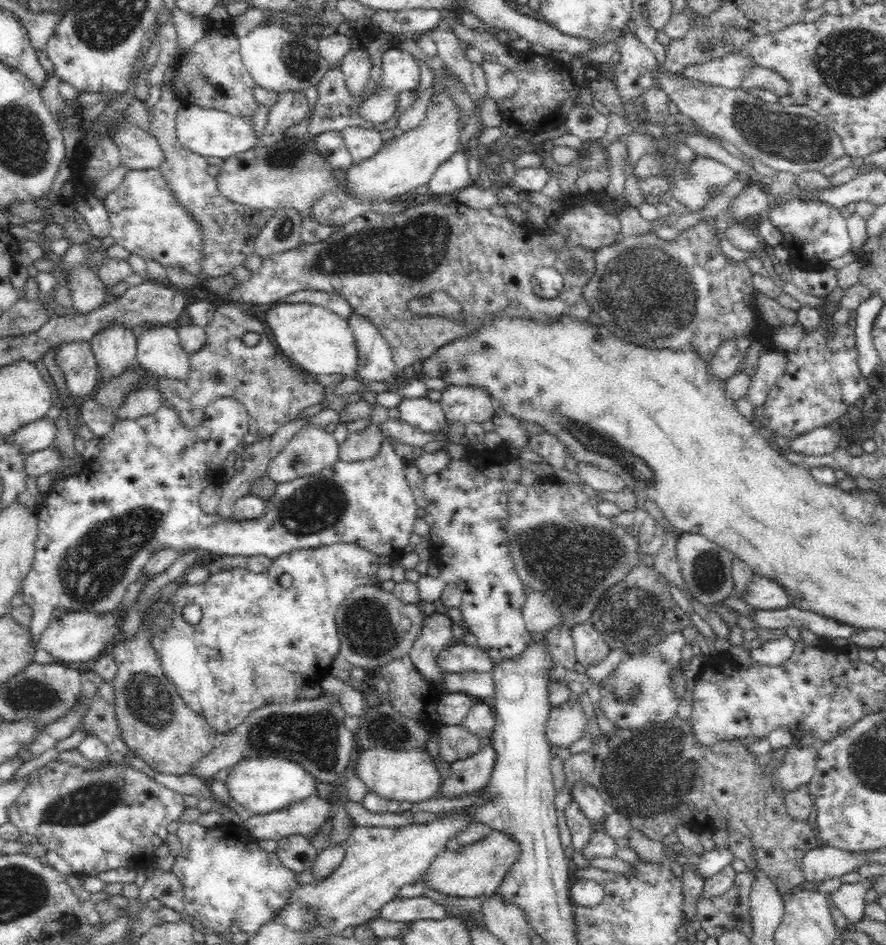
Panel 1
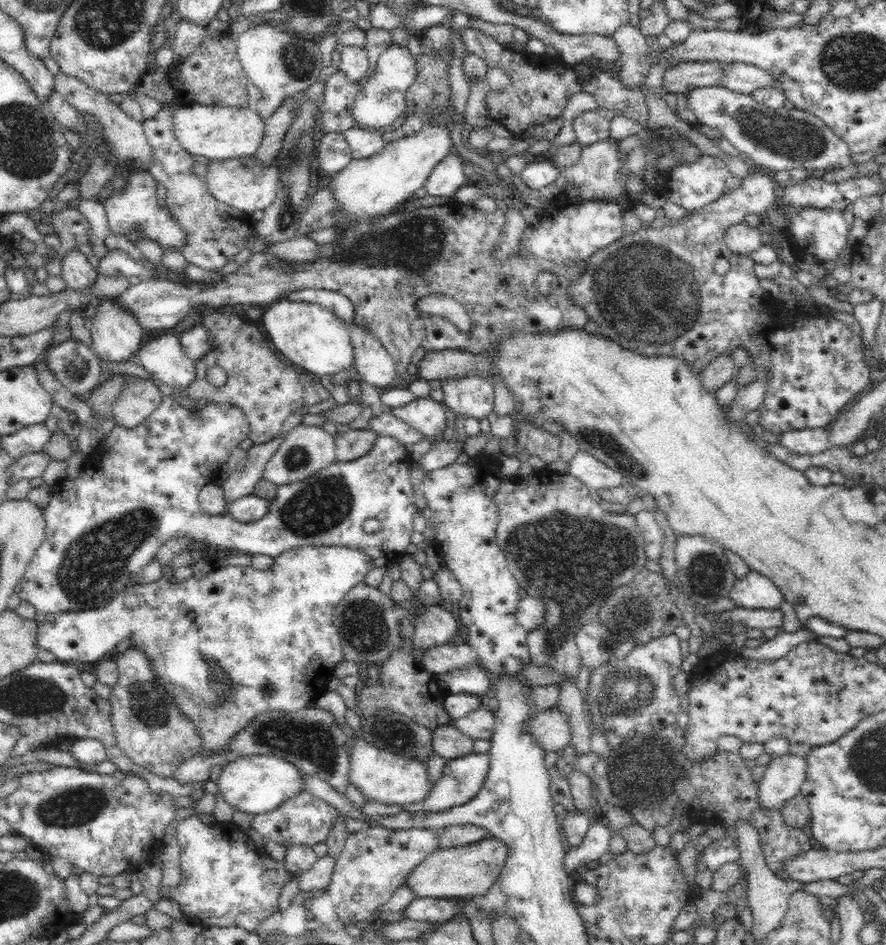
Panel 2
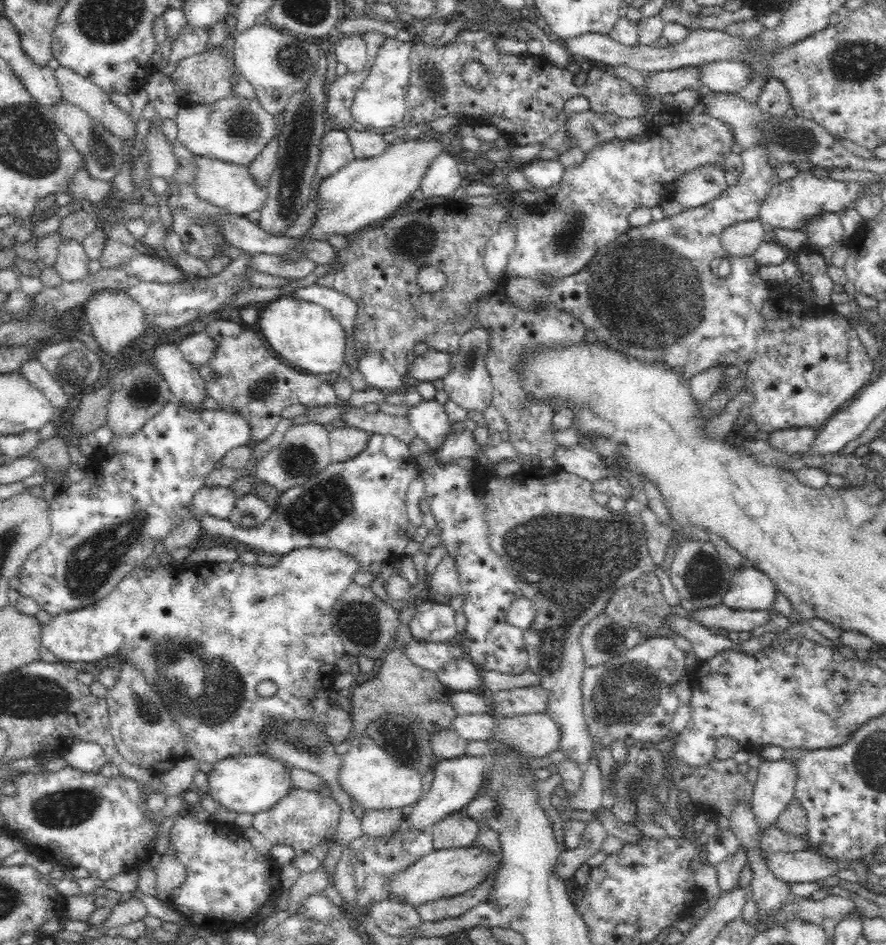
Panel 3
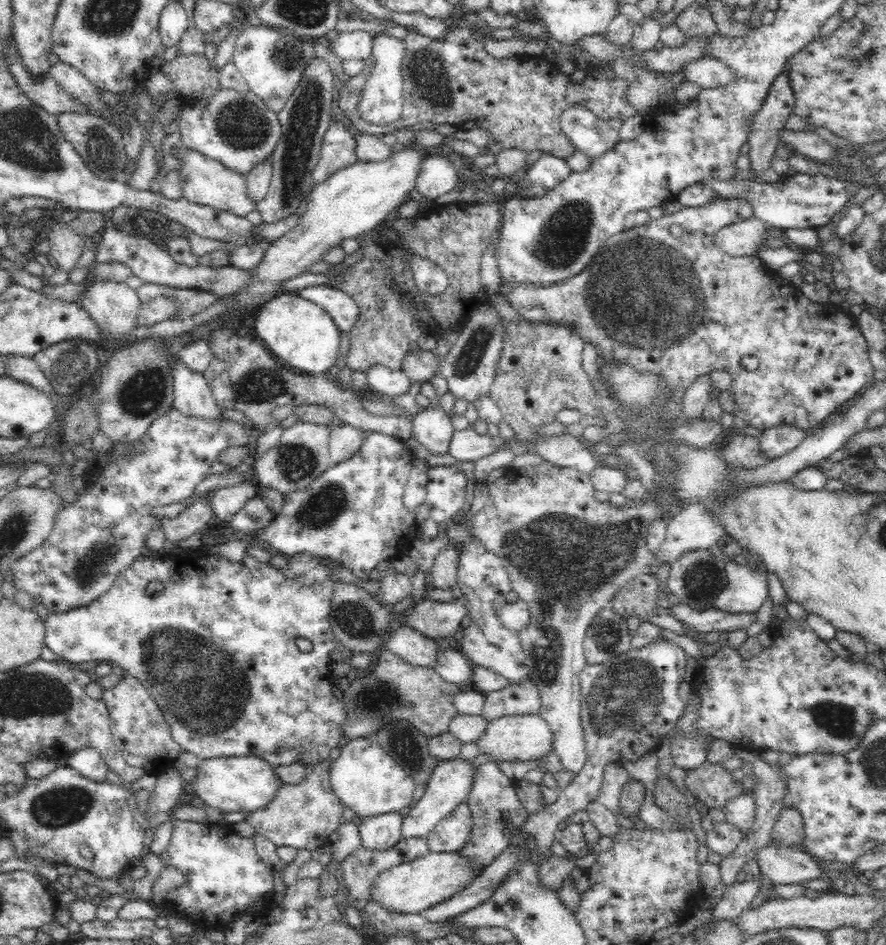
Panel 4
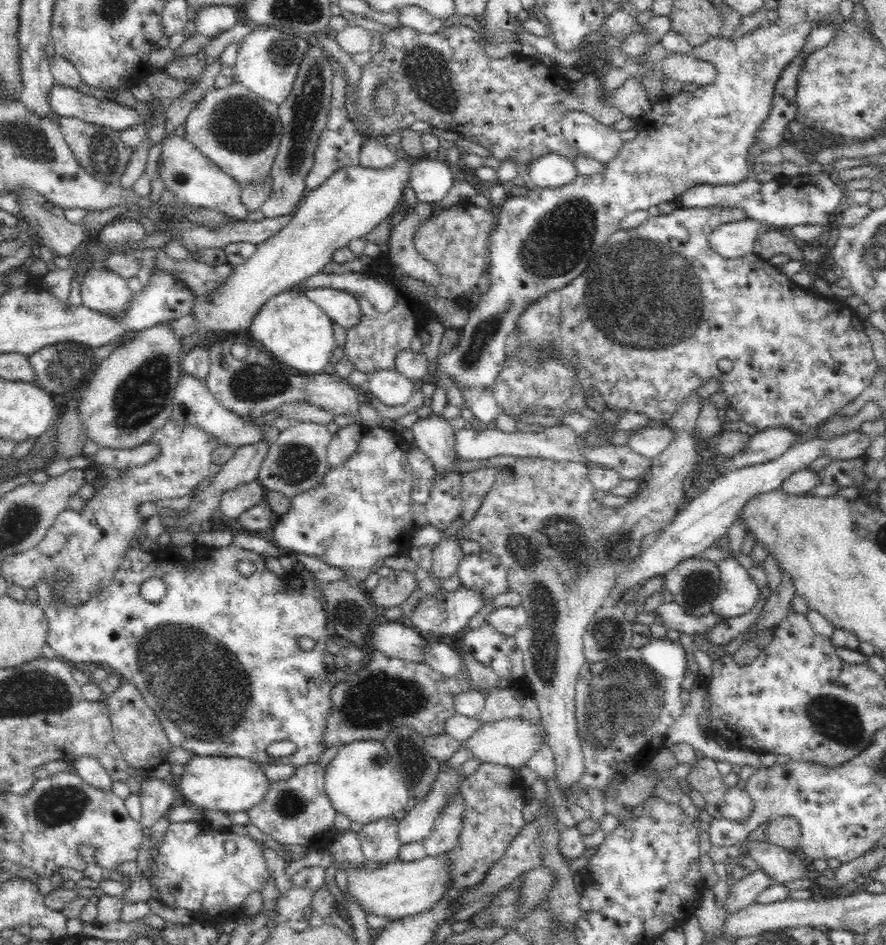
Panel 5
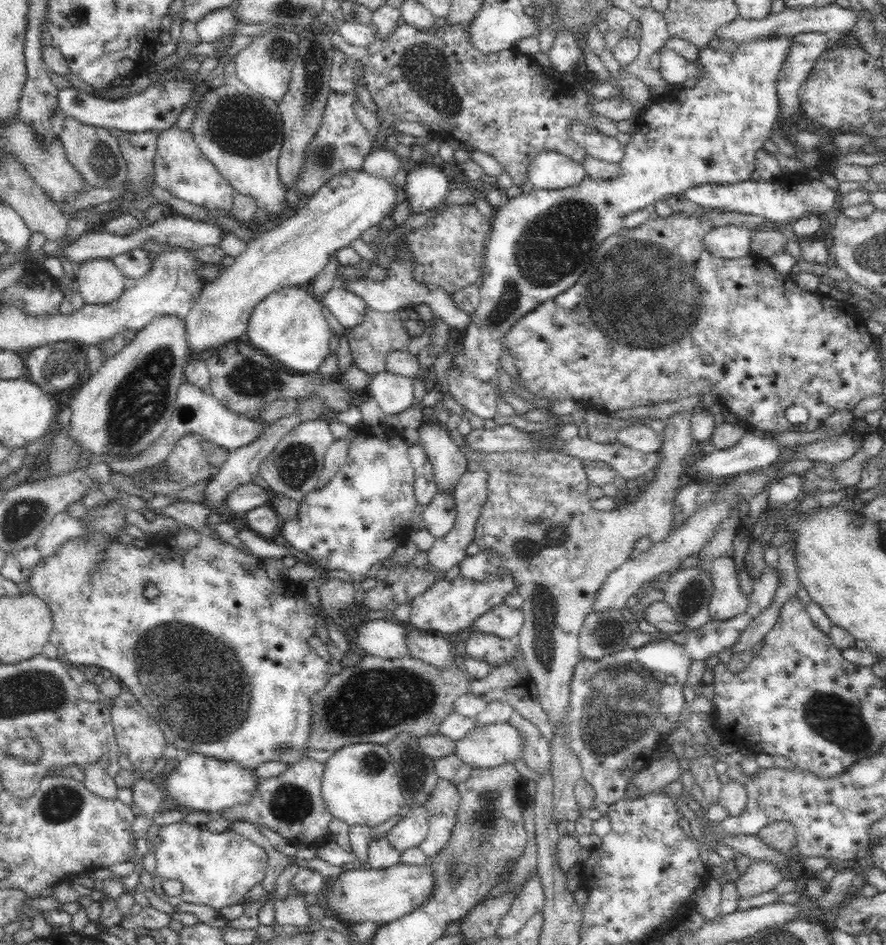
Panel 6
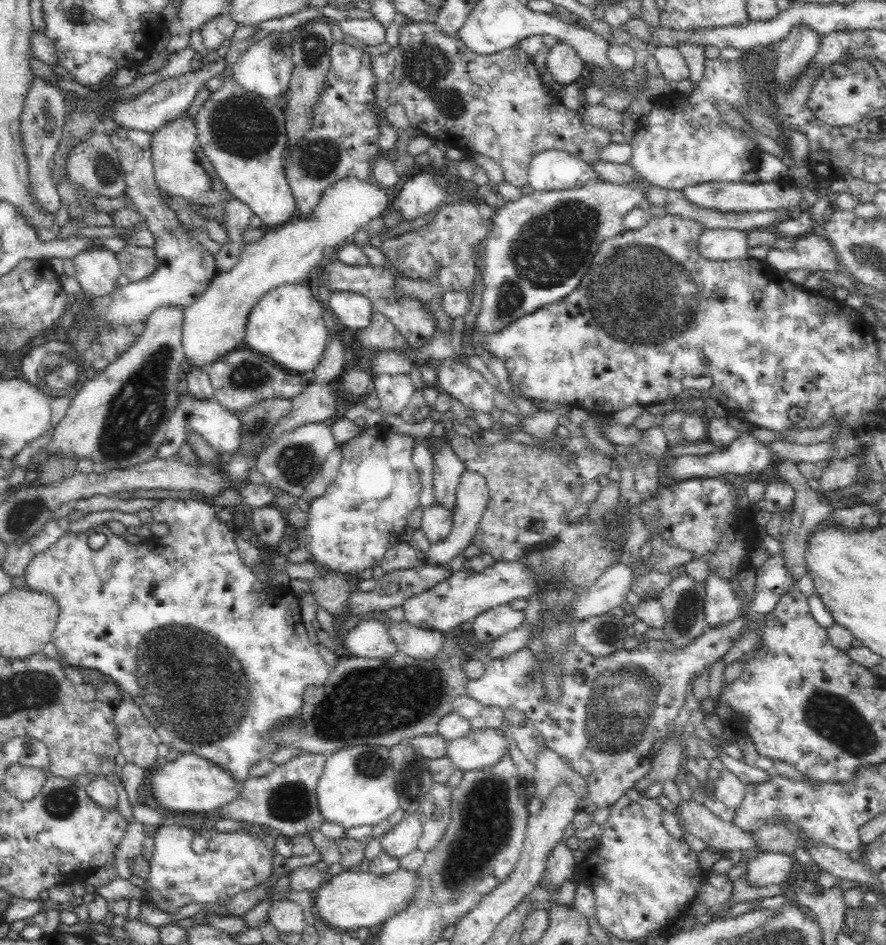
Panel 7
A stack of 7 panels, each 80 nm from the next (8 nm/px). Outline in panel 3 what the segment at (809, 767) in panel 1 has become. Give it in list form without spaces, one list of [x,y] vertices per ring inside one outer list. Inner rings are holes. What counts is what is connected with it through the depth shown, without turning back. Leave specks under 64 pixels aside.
[[[778,760],[764,761],[758,766],[758,780],[754,784],[751,806],[759,831],[770,822],[777,822],[779,814],[794,799],[798,782],[796,762]]]

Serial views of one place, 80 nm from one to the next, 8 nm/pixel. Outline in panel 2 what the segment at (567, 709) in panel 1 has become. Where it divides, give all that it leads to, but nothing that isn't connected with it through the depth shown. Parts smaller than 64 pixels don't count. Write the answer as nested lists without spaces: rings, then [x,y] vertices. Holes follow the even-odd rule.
[[[557,707],[542,711],[534,720],[530,720],[528,729],[536,743],[548,752],[562,751],[570,745],[572,729],[570,717]]]

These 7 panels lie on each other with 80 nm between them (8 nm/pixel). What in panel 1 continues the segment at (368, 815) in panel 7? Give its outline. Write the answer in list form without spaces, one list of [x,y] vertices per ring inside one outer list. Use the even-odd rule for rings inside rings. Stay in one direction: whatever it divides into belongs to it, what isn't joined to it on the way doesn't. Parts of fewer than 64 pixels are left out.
[[[372,748],[368,750],[357,751],[355,753],[353,766],[355,768],[356,777],[360,778],[364,784],[368,787],[367,790],[377,792],[382,798],[391,798],[401,803],[403,800],[406,802],[416,803],[422,802],[432,798],[436,793],[440,792],[442,788],[442,782],[446,775],[440,773],[438,769],[437,756],[433,756],[432,753],[428,753],[428,750],[413,749],[413,750],[388,750],[384,748]]]

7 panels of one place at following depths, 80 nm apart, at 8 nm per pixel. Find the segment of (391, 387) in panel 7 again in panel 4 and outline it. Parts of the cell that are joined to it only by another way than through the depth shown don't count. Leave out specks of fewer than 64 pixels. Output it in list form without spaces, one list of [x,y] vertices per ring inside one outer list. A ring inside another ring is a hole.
[[[382,364],[370,366],[365,374],[368,388],[386,400],[408,392],[411,382],[402,370],[394,371]]]

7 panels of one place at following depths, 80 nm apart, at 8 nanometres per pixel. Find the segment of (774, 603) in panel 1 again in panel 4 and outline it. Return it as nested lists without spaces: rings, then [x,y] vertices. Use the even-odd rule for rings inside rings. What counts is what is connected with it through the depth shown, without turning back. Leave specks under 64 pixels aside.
[[[735,561],[725,564],[727,585],[714,606],[726,612],[758,612],[769,598],[767,573]]]

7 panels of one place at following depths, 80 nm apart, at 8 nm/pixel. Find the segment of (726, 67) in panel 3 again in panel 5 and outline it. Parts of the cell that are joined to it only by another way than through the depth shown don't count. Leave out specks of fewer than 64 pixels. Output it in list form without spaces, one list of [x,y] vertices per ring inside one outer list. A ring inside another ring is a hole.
[[[669,52],[659,66],[668,78],[681,83],[694,82],[699,87],[709,85],[717,75],[717,66],[707,60],[698,60],[691,54]]]

